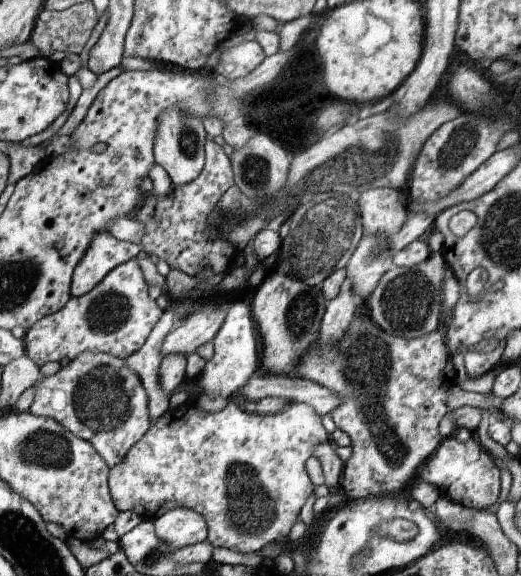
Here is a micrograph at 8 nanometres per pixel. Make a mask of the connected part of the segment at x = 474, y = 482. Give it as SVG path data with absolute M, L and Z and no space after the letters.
M475 434L463 443L457 442L455 436L445 437L419 470L417 481L434 484L440 494L449 495L454 502L481 511L493 506L501 492L501 471L493 459Z

